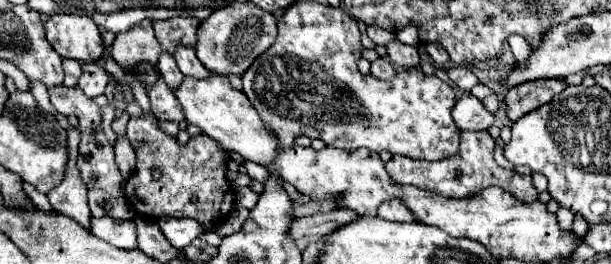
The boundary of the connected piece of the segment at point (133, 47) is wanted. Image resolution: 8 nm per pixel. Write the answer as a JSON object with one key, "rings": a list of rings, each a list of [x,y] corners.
{"rings":[[[142,20],[138,28],[116,34],[110,54],[122,68],[132,68],[138,62],[156,64],[162,48],[154,36],[152,20]]]}

